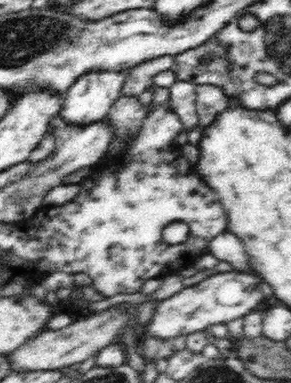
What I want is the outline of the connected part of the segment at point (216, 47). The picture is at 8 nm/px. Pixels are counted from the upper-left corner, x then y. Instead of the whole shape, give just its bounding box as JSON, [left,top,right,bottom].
[170,37,231,87]

